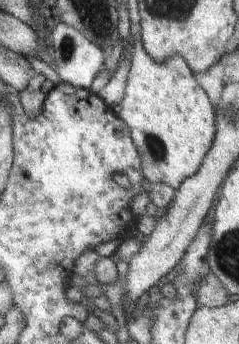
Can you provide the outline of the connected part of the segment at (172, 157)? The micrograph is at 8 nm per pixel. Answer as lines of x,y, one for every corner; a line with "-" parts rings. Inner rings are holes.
133,38
131,44
130,67
117,116
127,125
131,140
139,153
140,171
145,180
150,183
165,183
176,191
183,180
197,172
211,146
215,132
214,110
181,56
173,55
157,62
145,52
139,38

